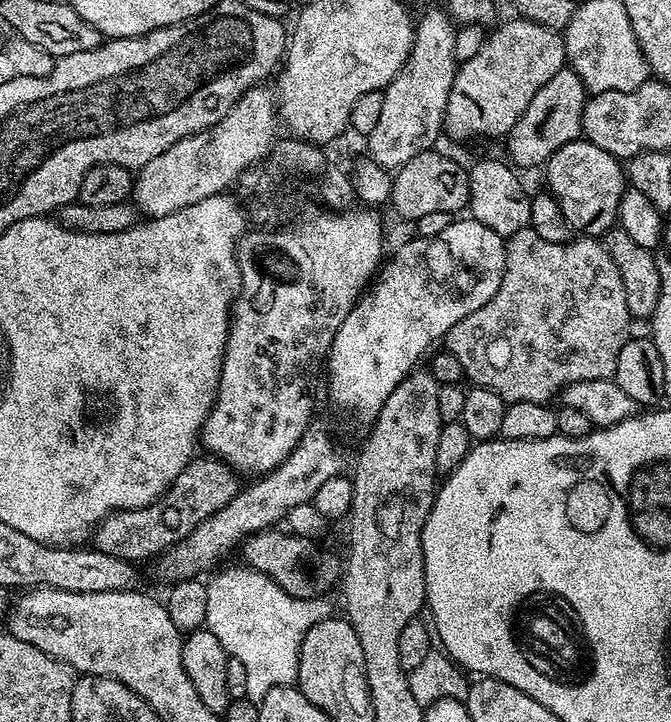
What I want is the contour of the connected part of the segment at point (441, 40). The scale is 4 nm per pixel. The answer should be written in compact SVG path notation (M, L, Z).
M447 11L428 12L421 20L417 19L412 33L412 49L402 66L402 70L391 80L388 87L383 89L382 115L378 118L378 123L374 130L366 138L368 144L367 155L378 167L387 170L401 168L410 158L418 154L429 151L432 144L439 136L442 136L444 126L444 111L446 102L450 94L450 86L454 82L454 74L458 67L458 61L455 56L455 36L457 25L454 23Z

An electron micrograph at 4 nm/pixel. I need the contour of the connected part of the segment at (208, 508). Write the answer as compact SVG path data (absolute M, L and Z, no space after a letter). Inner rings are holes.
M197 454L186 466L186 470L182 470L182 474L178 474L172 487L157 500L141 508L127 508L121 512L111 512L105 520L101 520L94 529L94 547L100 552L114 554L114 558L133 562L148 560L151 556L156 555L159 557L169 548L173 548L179 540L189 536L202 522L206 522L206 518L218 514L218 510L222 510L222 506L226 506L230 502L230 498L234 498L234 494L240 491L242 487L242 480L240 480L241 477L235 470L223 460L219 460L217 456Z

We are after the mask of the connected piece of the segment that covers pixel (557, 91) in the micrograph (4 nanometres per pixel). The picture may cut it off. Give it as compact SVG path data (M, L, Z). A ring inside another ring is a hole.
M565 66L534 94L530 106L522 110L522 118L514 122L514 126L508 131L506 143L508 143L507 159L511 161L517 169L536 168L547 164L548 159L566 142L574 142L582 136L581 111L586 99L586 89L582 78L572 68Z

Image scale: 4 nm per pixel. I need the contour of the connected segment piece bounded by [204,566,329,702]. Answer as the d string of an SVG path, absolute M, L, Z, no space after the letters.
M239 567L217 571L217 576L207 581L204 623L228 655L242 662L246 669L247 699L259 702L270 689L295 681L302 638L310 626L329 615L328 604L324 598L299 600L265 572Z

